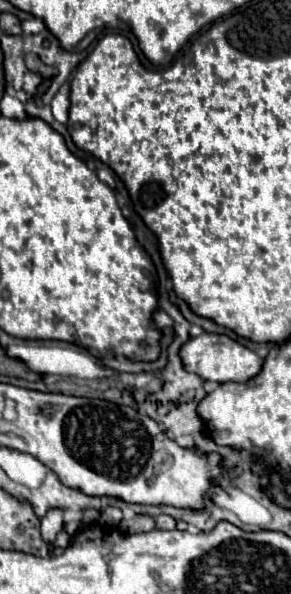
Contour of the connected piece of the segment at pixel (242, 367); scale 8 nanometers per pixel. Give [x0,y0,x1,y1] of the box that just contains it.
[181,333,263,393]

